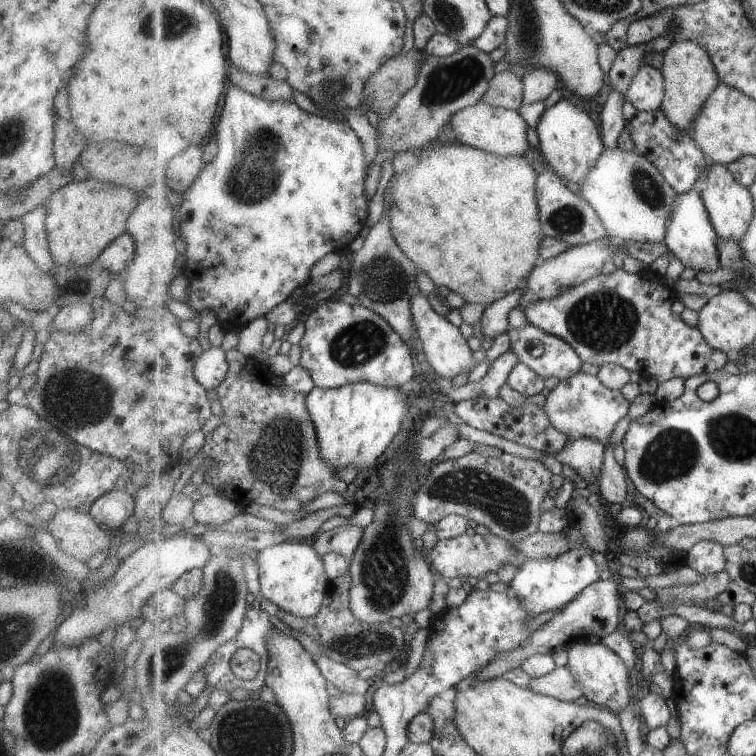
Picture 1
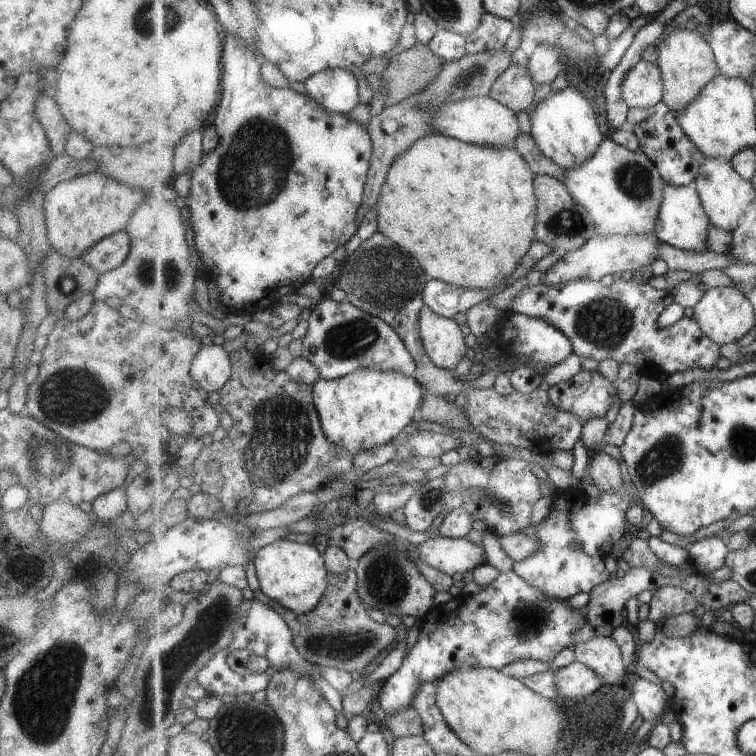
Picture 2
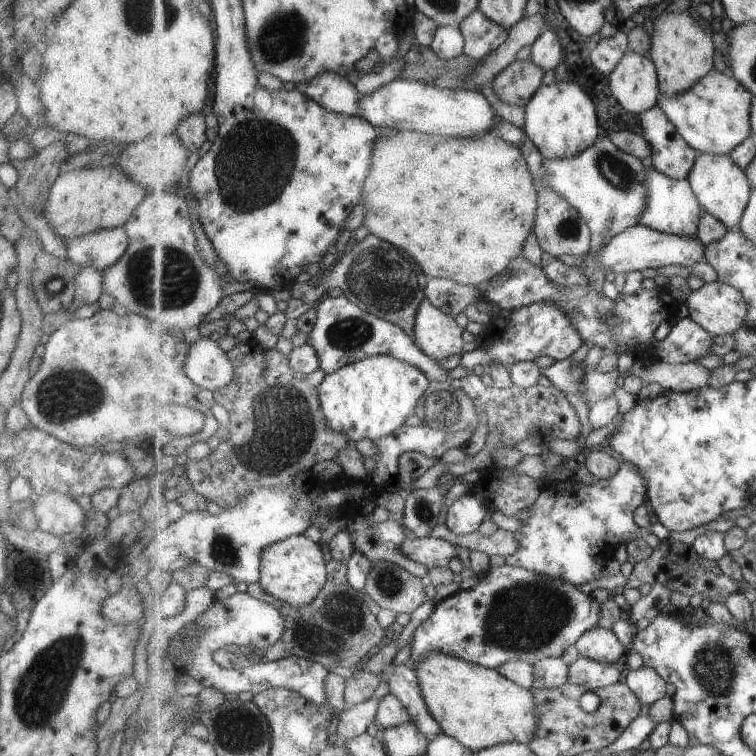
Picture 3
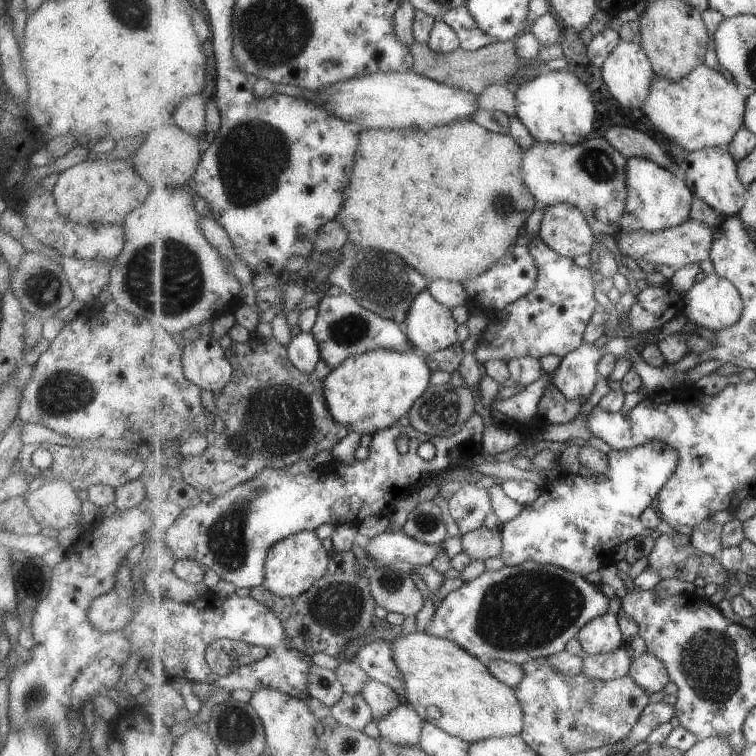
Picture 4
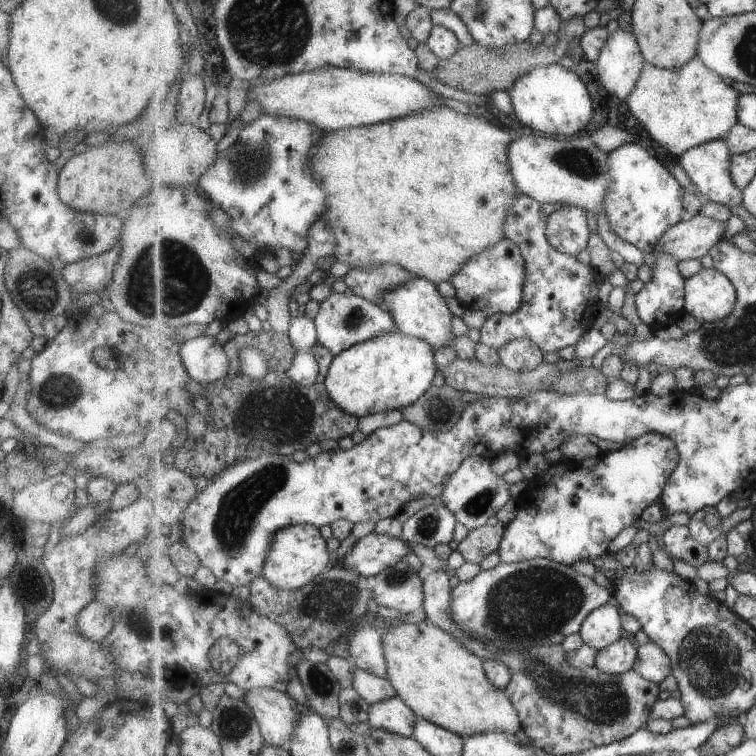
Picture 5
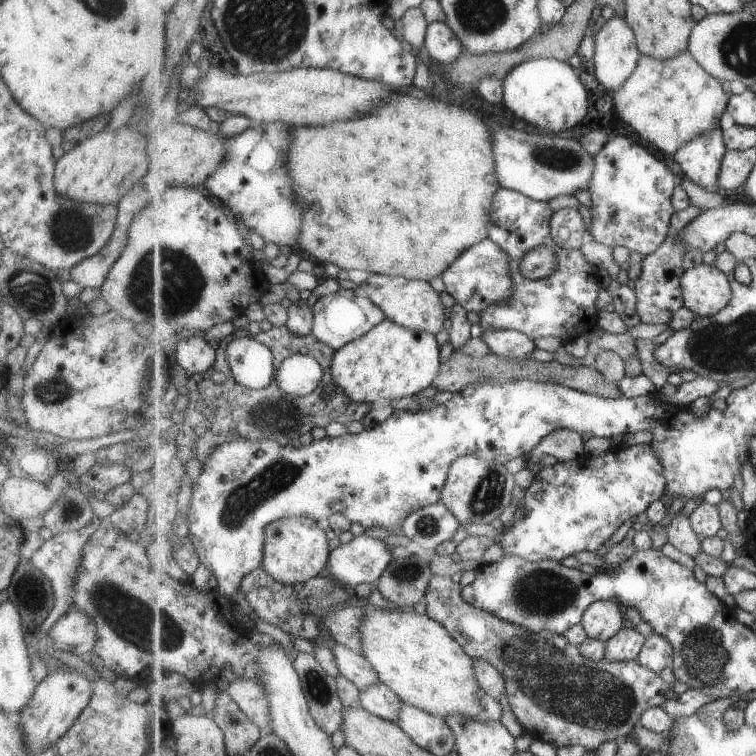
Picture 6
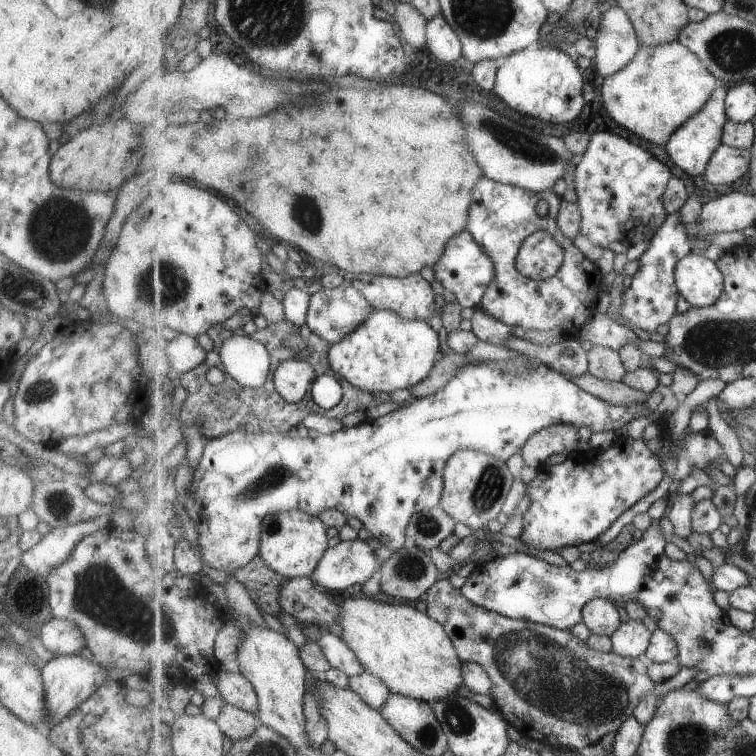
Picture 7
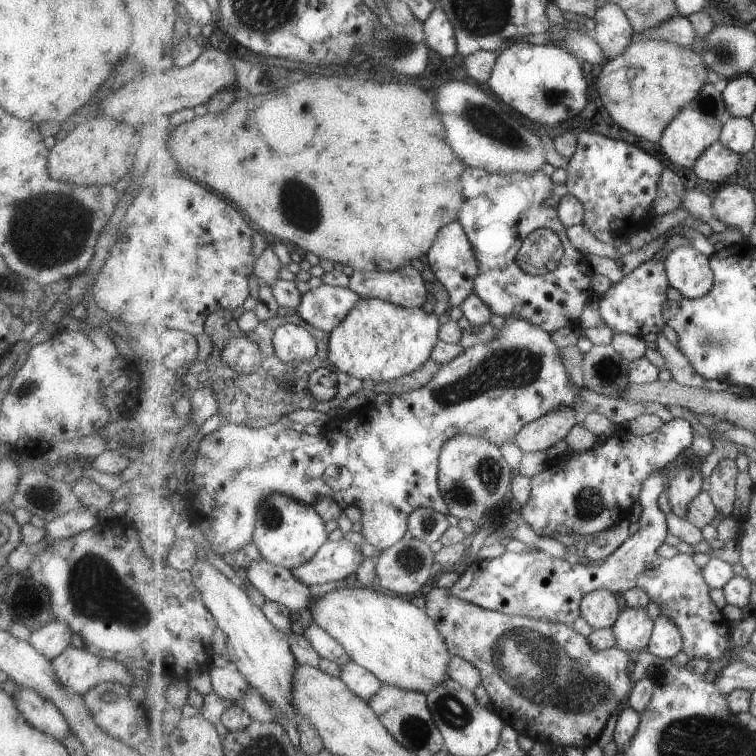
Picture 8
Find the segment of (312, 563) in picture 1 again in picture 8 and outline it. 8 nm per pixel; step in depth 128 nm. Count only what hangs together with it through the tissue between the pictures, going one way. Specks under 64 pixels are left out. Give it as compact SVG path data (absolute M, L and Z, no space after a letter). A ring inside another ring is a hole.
M269 494L265 504L257 509L256 529L253 542L261 555L269 562L293 570L303 562L309 562L327 540L325 519L314 506L309 506L297 498L289 498L289 494Z

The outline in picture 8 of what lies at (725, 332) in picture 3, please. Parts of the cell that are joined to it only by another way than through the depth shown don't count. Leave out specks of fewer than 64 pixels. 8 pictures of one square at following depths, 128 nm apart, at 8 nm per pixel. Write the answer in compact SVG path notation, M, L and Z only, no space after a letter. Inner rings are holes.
M690 246L672 250L665 258L671 286L688 299L705 298L716 285L710 257Z

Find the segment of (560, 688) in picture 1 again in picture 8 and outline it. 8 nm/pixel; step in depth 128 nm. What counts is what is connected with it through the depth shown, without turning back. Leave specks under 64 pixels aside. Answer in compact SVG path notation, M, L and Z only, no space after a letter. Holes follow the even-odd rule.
M626 608L613 626L617 648L631 653L647 649L654 633L656 620L647 614L647 608Z

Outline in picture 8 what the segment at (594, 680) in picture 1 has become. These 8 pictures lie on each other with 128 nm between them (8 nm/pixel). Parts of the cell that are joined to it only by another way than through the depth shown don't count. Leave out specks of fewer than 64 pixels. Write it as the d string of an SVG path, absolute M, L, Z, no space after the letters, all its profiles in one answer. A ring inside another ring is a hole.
M594 590L582 602L582 615L595 630L613 628L622 613L618 597L612 590Z

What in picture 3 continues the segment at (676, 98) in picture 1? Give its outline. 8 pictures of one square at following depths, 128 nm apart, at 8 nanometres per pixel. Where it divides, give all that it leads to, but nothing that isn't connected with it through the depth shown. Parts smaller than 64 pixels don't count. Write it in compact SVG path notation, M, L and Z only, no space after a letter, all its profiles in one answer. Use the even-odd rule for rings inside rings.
M665 8L655 19L650 38L650 56L656 63L660 76L660 90L665 95L677 95L690 90L715 66L713 33L693 14L687 11L672 11Z

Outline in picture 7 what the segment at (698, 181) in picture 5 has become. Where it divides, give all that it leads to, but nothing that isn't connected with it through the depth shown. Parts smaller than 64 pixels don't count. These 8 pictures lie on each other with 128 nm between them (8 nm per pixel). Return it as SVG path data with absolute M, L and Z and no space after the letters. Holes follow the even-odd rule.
M719 85L717 90L713 92L713 96L709 98L709 102L705 104L705 108L699 110L689 122L685 122L685 126L681 126L665 146L670 158L679 168L691 176L704 176L705 170L709 168L709 162L712 161L713 154L723 143L724 126L730 119L726 110L728 92L729 88L723 88Z

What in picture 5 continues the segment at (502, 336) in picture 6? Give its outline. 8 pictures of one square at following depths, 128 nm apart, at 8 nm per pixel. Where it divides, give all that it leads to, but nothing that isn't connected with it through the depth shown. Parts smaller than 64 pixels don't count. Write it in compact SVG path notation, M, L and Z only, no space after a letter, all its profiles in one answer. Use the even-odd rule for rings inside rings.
M525 338L514 339L498 350L500 360L510 370L527 371L543 363L545 352L541 346Z

